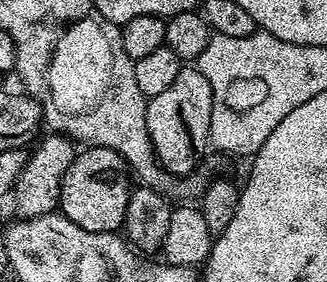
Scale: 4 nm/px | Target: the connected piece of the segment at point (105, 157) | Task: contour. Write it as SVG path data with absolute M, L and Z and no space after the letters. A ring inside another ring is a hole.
M85 146L77 154L70 169L66 169L66 177L62 181L60 190L58 211L70 221L74 221L74 225L87 231L119 232L124 226L127 202L130 201L133 188L130 168L121 155L114 153L114 149Z

